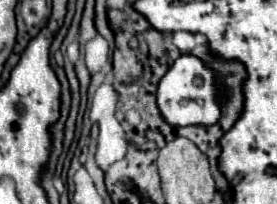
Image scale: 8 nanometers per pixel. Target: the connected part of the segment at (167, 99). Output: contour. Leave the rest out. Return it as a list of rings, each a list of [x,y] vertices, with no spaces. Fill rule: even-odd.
[[[182,54],[160,80],[156,90],[156,104],[162,118],[170,126],[190,126],[190,124],[212,126],[220,118],[220,106],[216,94],[218,88],[214,86],[214,74],[196,56]]]

